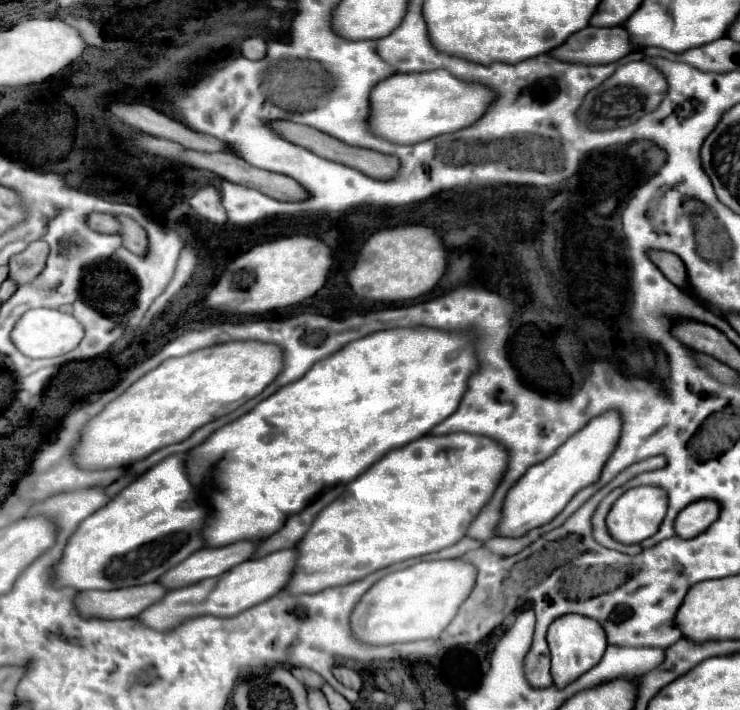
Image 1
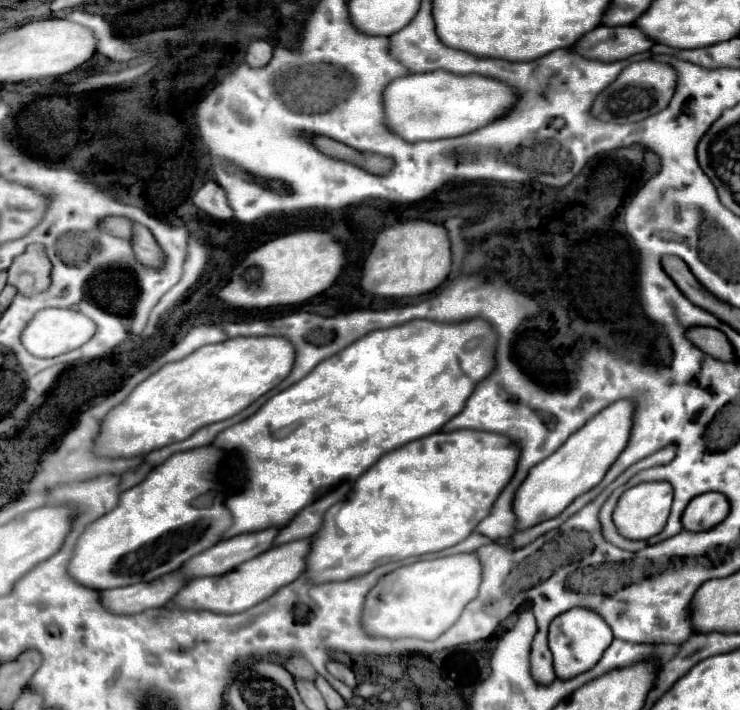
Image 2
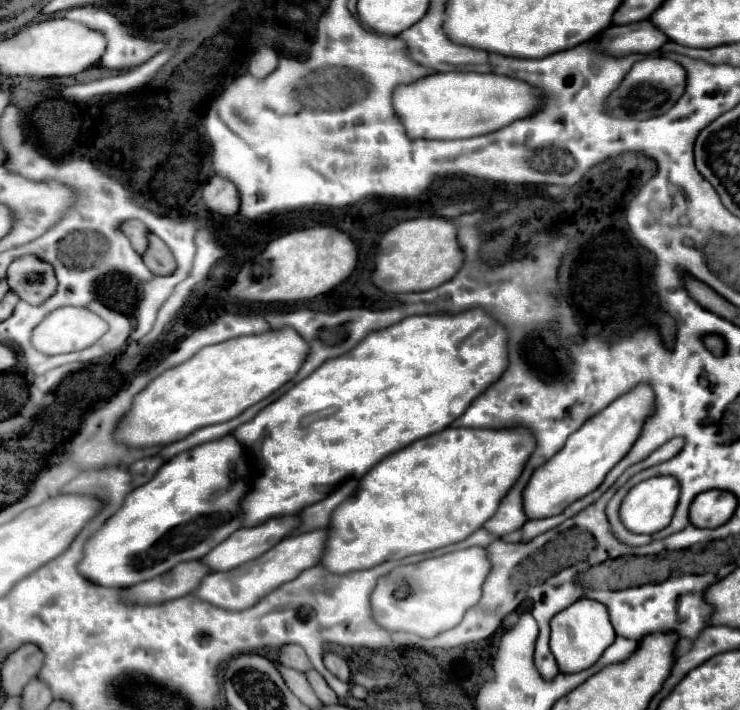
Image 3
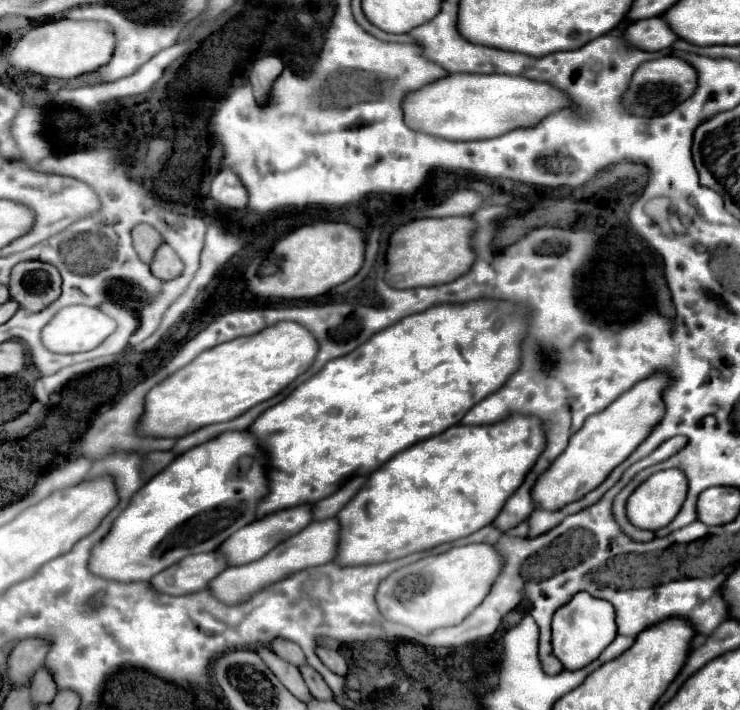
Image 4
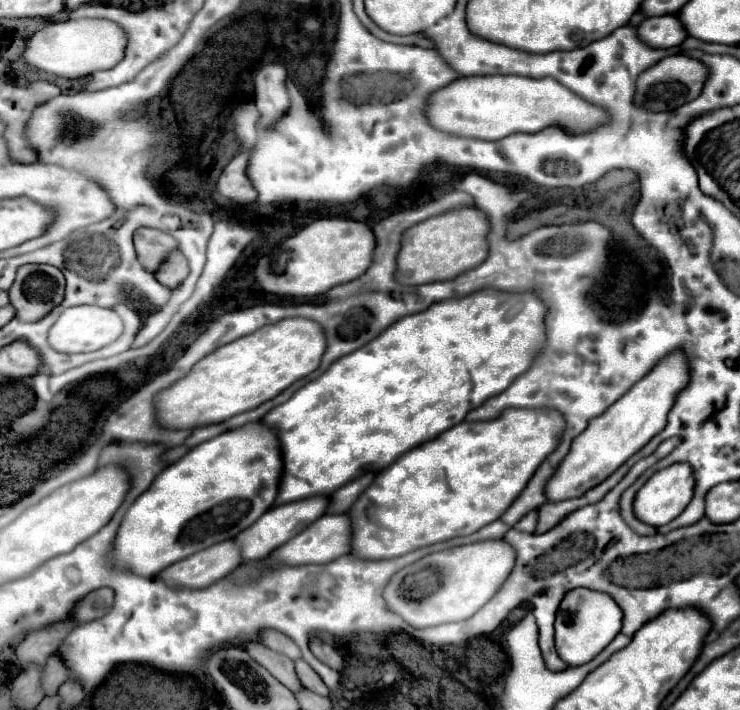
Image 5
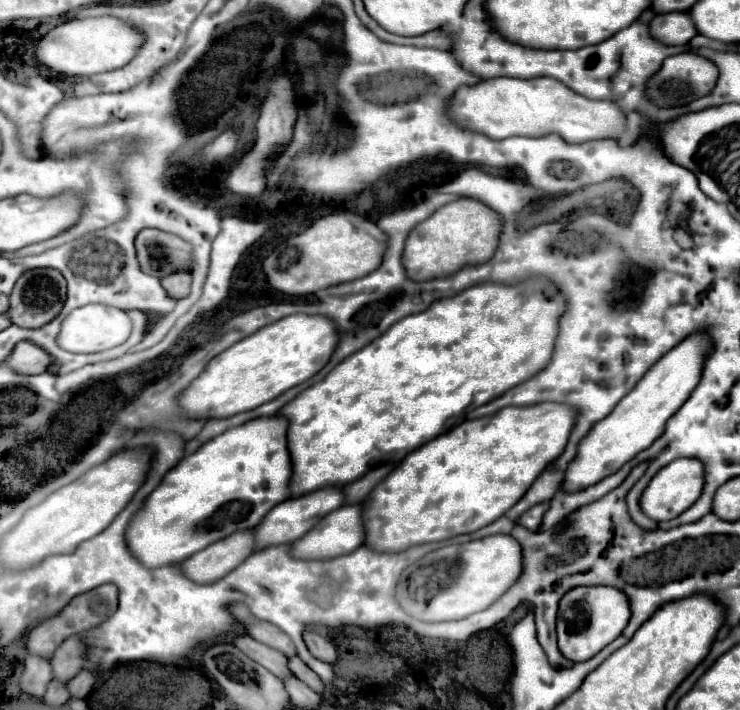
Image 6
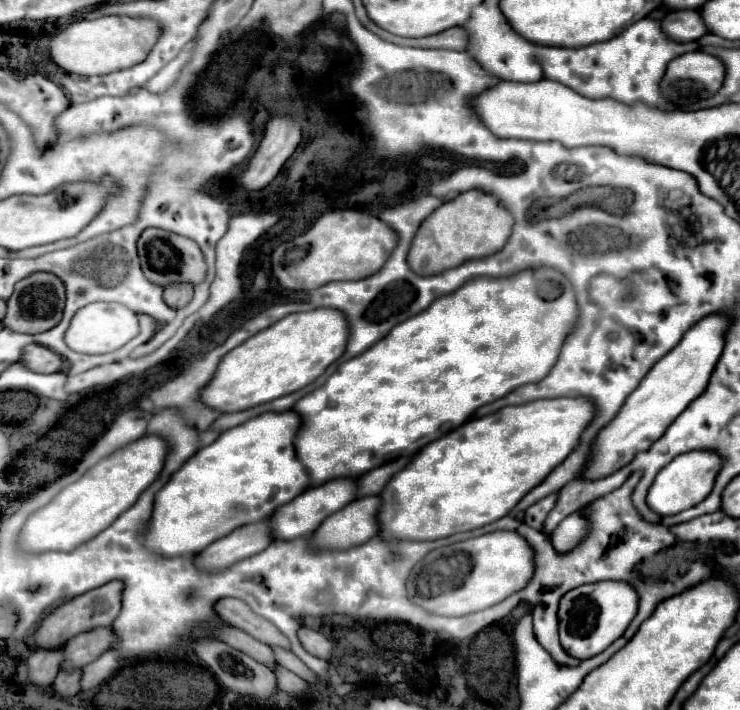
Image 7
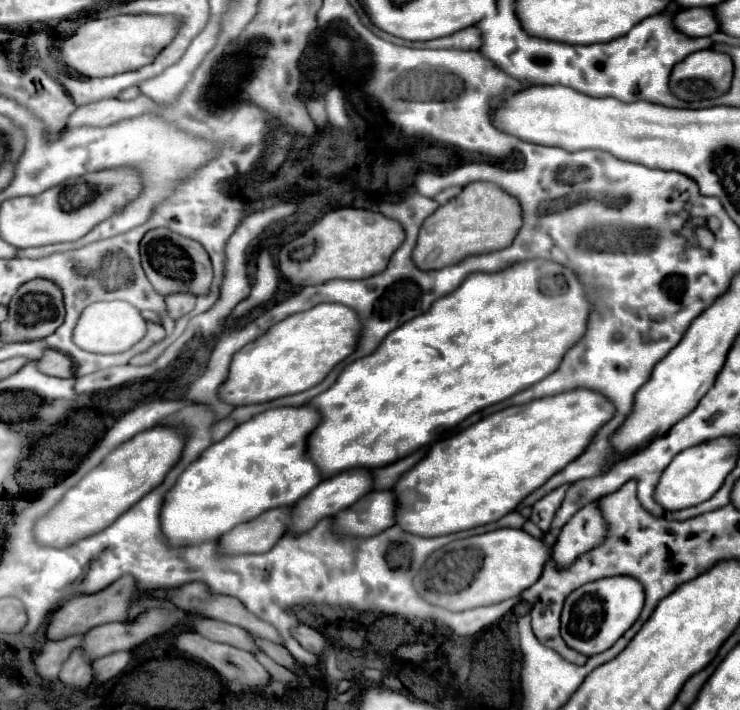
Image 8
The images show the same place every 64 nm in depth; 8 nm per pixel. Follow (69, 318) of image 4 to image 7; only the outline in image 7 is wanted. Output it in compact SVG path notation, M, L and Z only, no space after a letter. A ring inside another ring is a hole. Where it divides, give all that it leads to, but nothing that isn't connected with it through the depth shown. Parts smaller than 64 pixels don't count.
M94 302L80 308L80 312L76 312L66 332L66 344L72 350L84 352L84 354L108 354L128 344L134 336L138 336L138 332L140 332L140 326L138 326L136 312L116 302Z

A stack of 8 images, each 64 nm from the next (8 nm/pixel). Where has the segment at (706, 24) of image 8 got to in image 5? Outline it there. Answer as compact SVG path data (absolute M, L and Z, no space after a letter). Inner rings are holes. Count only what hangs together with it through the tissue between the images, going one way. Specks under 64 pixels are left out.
M676 14L646 18L638 26L638 34L652 48L672 48L672 46L680 46L688 38L688 32L684 30L684 26L676 18Z

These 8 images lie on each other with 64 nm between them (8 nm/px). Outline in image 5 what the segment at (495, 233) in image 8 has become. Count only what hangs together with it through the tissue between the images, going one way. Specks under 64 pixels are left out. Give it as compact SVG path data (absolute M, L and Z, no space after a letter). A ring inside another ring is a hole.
M462 206L438 216L432 216L416 226L408 228L402 236L402 248L398 254L398 282L400 284L426 284L452 280L460 272L482 264L488 256L488 216L476 206Z

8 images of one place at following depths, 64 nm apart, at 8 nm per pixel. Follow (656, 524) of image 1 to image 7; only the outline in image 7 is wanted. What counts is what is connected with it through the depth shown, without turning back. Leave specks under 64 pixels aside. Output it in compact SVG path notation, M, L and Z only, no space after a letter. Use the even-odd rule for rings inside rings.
M692 450L692 452L684 452L684 454L676 456L656 476L656 480L648 492L650 508L654 512L658 512L660 516L672 516L676 512L682 512L682 510L688 510L688 508L700 504L712 492L722 464L724 464L724 460L714 450Z

